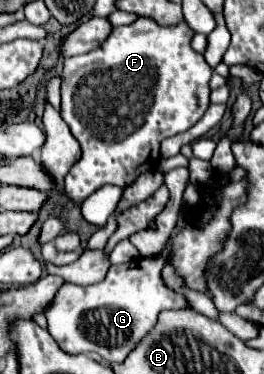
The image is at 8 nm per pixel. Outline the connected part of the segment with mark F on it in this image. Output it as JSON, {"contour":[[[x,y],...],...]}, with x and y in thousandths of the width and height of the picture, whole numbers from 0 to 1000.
{"contour":[[[534,45],[496,67],[436,72],[428,94],[360,136],[254,152],[231,222],[231,313],[261,334],[277,366],[307,382],[314,414],[246,473],[246,511],[277,543],[314,543],[352,511],[420,489],[489,500],[527,468],[527,441],[557,436],[580,409],[580,452],[602,441],[602,388],[617,372],[723,345],[792,286],[799,179],[723,131],[739,83],[701,61],[617,72],[564,45]]]}

